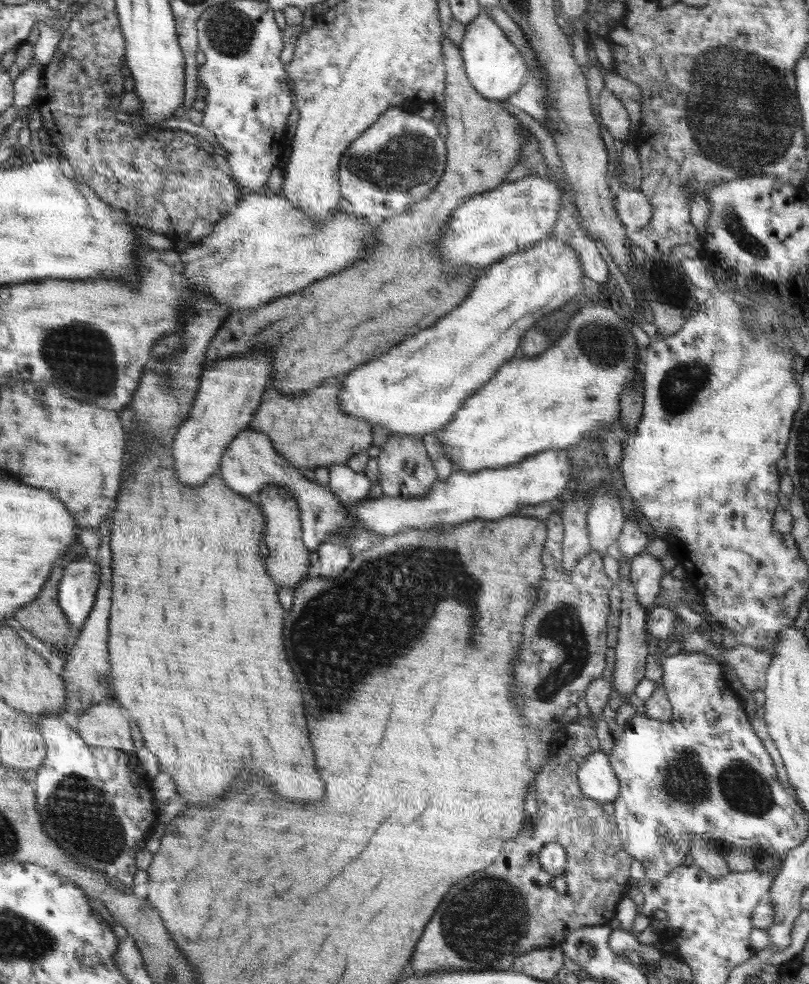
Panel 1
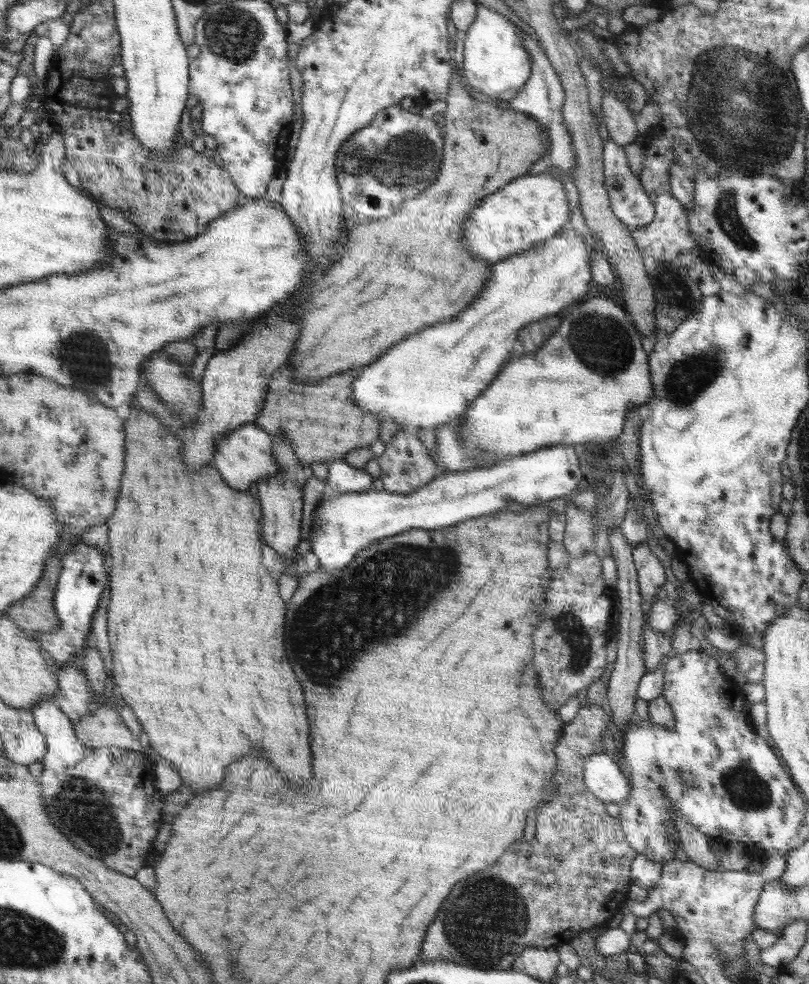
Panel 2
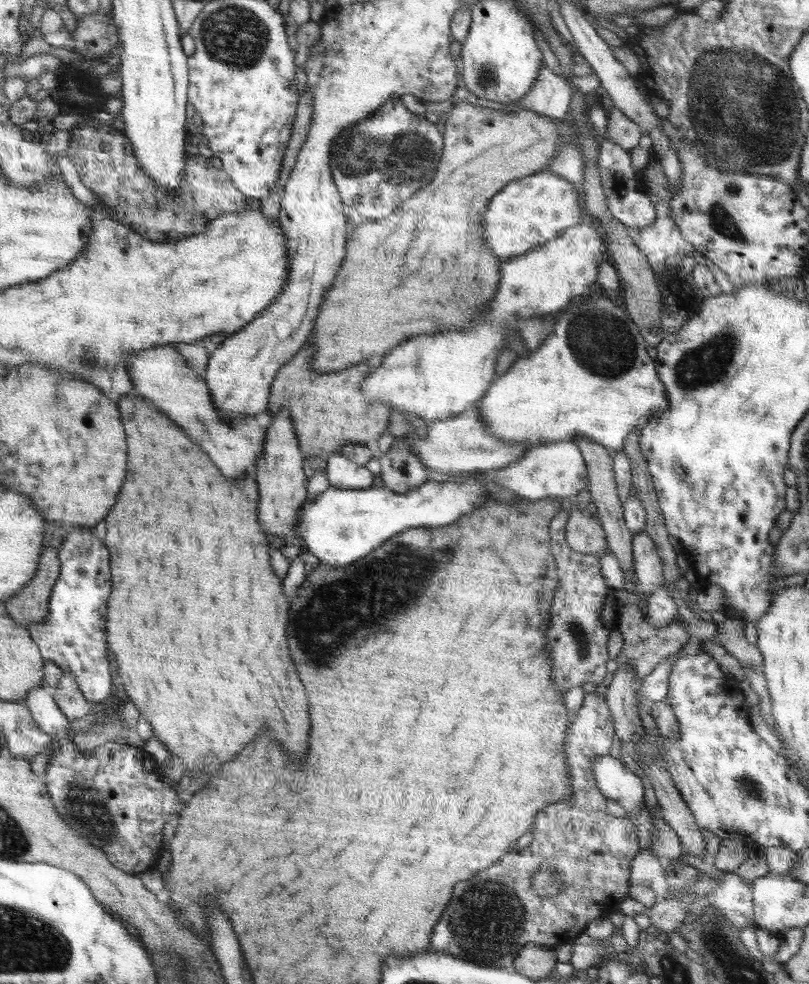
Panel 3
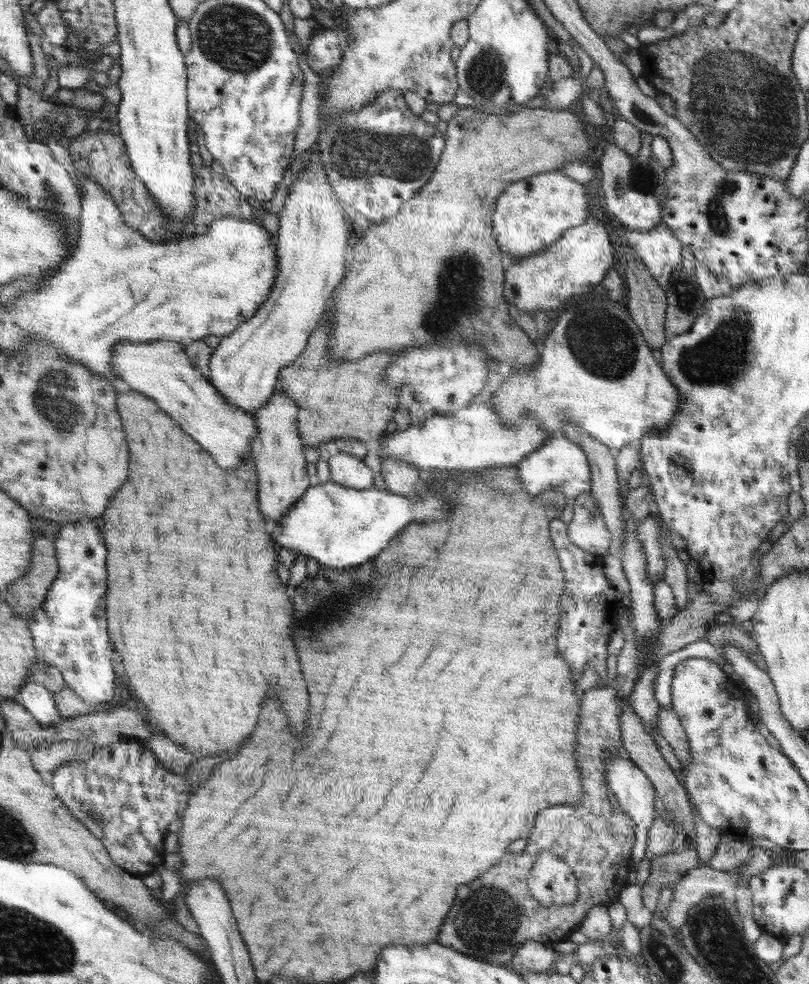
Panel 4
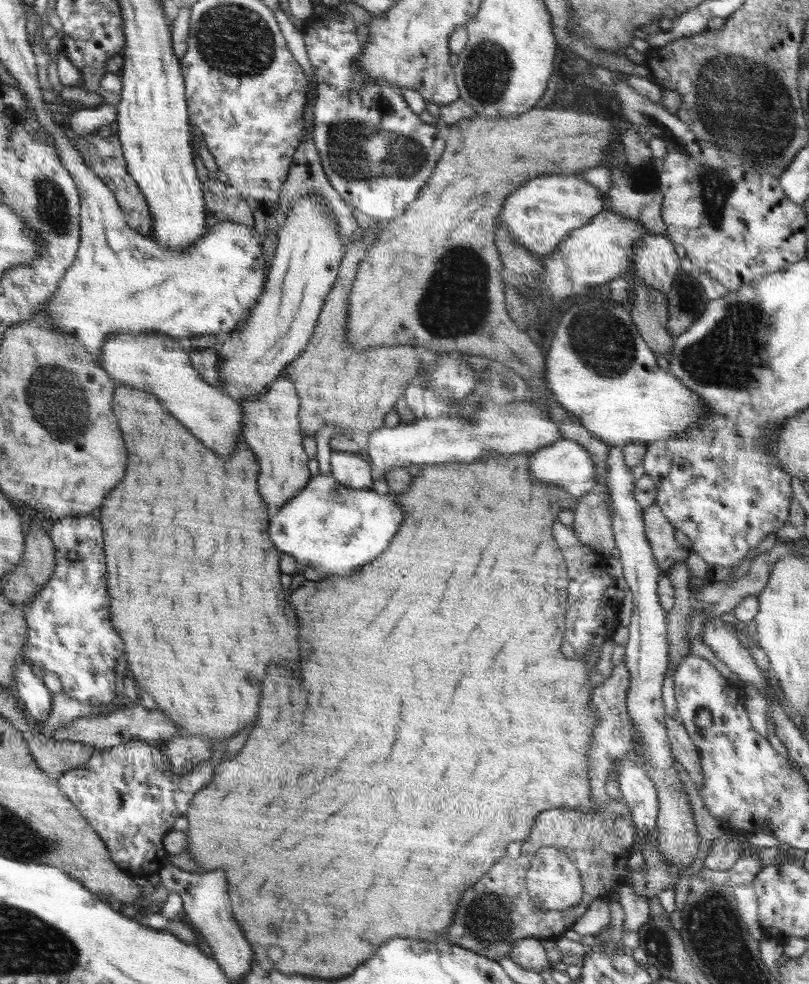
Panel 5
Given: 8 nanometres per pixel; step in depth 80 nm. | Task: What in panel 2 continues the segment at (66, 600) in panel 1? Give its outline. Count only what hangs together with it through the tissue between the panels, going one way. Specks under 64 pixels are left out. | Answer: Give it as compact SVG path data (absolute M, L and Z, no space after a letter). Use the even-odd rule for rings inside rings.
M80 541L74 544L74 548L62 558L62 561L64 561L65 570L61 572L54 600L60 624L57 629L35 633L37 644L40 644L44 656L51 658L59 666L69 662L77 652L81 652L81 665L89 690L101 695L104 682L106 682L106 670L104 670L104 661L100 657L101 652L98 649L91 651L89 635L103 592L106 591L106 582L108 582L108 574L104 568L104 554L101 550L90 548L90 545Z

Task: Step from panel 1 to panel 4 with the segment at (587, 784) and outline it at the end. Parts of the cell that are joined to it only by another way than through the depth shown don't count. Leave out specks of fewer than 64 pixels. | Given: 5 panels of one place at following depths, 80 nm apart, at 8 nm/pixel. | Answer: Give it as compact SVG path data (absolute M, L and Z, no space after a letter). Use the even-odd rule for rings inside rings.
M614 757L607 760L606 763L606 782L607 788L614 792L618 798L619 806L627 816L636 824L635 828L635 843L632 851L632 858L630 865L637 864L645 857L645 850L647 847L648 831L654 823L654 817L657 812L655 811L656 791L654 785L650 782L649 778L645 775L643 770L629 758Z

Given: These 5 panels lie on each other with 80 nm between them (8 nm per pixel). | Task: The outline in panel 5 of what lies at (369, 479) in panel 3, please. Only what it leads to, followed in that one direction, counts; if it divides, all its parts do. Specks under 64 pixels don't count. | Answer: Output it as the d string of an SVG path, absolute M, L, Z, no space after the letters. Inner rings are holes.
M332 450L330 464L330 474L343 485L354 489L371 488L374 479L371 466L359 453Z

